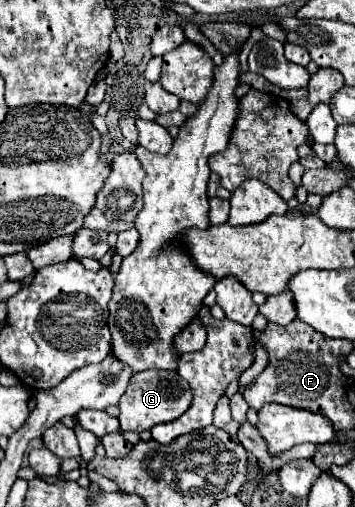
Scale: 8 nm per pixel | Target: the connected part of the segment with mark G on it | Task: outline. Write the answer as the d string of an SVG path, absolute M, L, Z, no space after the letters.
M157 369L139 371L133 375L125 395L119 399L119 409L121 409L119 429L145 431L145 429L151 429L153 425L175 421L191 407L191 401L193 401L191 387L177 371L157 371Z

